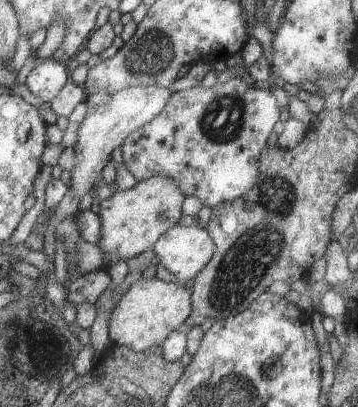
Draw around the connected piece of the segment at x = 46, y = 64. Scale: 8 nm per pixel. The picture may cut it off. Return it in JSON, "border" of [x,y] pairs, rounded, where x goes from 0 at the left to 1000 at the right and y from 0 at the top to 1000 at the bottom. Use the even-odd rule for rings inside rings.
{"border":[[[106,147],[73,197],[81,224],[137,256],[196,199],[196,179],[184,162],[187,157],[168,147]]]}

